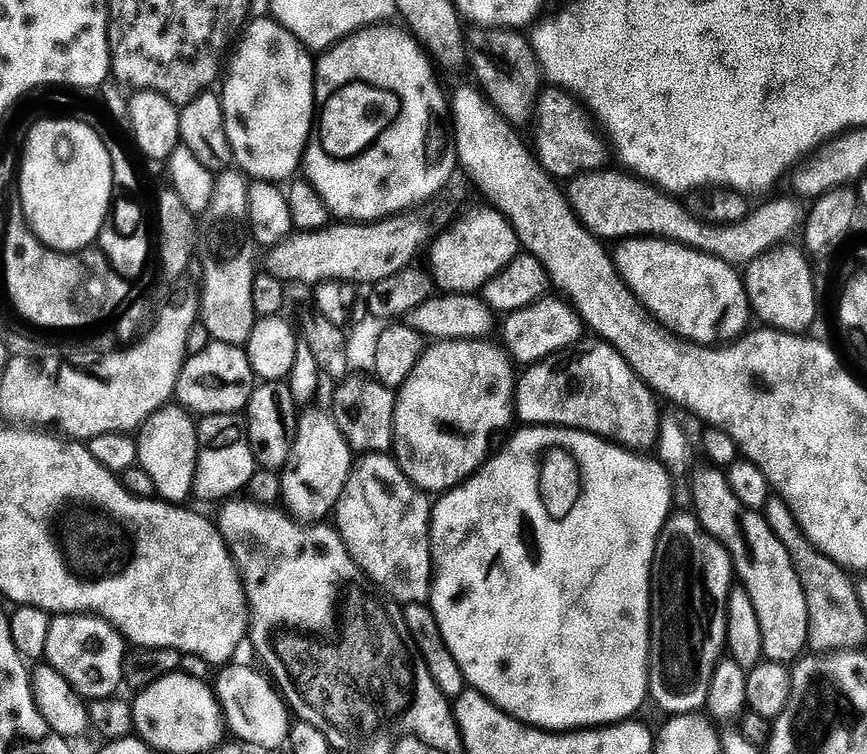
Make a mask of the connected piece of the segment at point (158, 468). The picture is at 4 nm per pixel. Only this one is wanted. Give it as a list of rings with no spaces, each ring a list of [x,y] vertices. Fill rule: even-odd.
[[[179,406],[159,408],[144,427],[139,429],[138,443],[140,446],[139,467],[144,468],[146,474],[150,474],[156,487],[157,497],[170,504],[183,505],[184,499],[193,495],[196,459],[202,447],[202,440],[198,435],[198,424],[193,415]]]

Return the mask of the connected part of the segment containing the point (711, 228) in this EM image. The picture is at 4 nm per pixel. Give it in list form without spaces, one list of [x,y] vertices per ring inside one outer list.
[[[608,171],[586,172],[566,184],[566,195],[572,212],[593,236],[604,242],[623,242],[629,238],[671,240],[727,264],[747,266],[753,264],[759,256],[764,256],[781,245],[784,242],[782,240],[799,227],[794,218],[802,218],[802,208],[796,201],[778,198],[761,208],[753,207],[739,224],[703,224],[676,201],[679,199],[623,171]]]

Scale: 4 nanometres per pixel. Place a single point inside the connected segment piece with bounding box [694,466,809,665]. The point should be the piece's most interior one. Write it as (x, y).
(760, 562)

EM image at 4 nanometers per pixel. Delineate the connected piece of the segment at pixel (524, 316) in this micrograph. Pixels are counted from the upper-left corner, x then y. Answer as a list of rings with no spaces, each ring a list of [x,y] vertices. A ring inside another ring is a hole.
[[[563,298],[552,299],[539,300],[537,304],[531,304],[530,307],[517,312],[509,312],[503,317],[502,332],[504,328],[505,344],[503,347],[517,365],[535,366],[563,353],[560,352],[563,348],[578,343],[580,335],[585,335],[586,325],[575,308]]]

